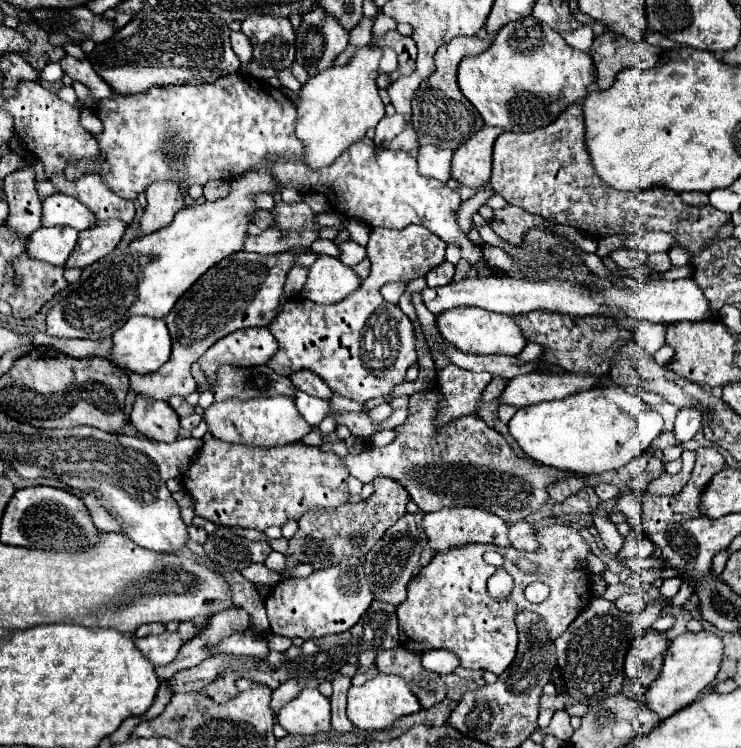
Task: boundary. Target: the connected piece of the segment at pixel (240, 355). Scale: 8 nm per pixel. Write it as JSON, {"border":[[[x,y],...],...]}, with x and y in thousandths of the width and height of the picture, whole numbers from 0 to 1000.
{"border":[[[340,437],[340,440],[329,440],[329,443],[318,443],[313,448],[305,448],[302,453],[297,453],[291,459],[291,464],[283,464],[270,480],[270,491],[281,504],[281,512],[289,512],[289,499],[294,493],[294,488],[321,488],[321,491],[340,491],[340,488],[359,488],[375,469],[375,459],[367,451],[367,445],[362,443],[362,437]]]}

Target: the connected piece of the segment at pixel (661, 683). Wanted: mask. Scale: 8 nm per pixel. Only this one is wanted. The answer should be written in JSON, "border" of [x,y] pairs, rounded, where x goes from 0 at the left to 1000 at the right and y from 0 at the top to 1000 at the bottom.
{"border":[[[950,841],[942,846],[926,844],[923,849],[915,849],[912,854],[904,857],[891,905],[885,908],[885,913],[877,916],[874,924],[866,926],[864,934],[869,937],[872,945],[885,951],[891,961],[899,961],[907,953],[918,951],[920,945],[931,943],[953,918],[964,913],[974,884],[977,884],[977,860],[969,849]]]}

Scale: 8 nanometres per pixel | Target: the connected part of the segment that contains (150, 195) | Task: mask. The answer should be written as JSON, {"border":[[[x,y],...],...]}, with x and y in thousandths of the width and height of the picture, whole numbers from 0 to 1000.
{"border":[[[211,242],[197,253],[197,282],[189,293],[189,311],[205,311],[224,303],[232,290],[251,277],[251,261],[243,255],[240,245]]]}

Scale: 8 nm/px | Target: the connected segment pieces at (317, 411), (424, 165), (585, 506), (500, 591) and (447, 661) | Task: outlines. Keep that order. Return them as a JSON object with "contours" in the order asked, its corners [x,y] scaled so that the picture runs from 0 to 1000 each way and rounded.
{"contours":[[[[399,523],[397,539],[399,539],[405,555],[413,560],[413,566],[418,571],[429,571],[432,563],[437,560],[437,555],[445,552],[445,539],[443,536],[421,531],[421,528],[410,525],[410,523]]],[[[572,194],[564,202],[564,229],[572,237],[591,239],[602,245],[607,239],[607,221],[610,221],[610,199],[596,199],[588,194]]],[[[788,651],[780,659],[769,662],[764,670],[750,672],[745,678],[745,689],[767,689],[767,686],[802,686],[810,667],[802,662],[799,651]]],[[[667,766],[664,774],[659,774],[659,793],[669,801],[683,801],[691,787],[691,774],[686,766]]],[[[583,868],[570,876],[570,889],[583,900],[599,902],[599,900],[610,900],[621,889],[621,884],[610,870]]]]}

